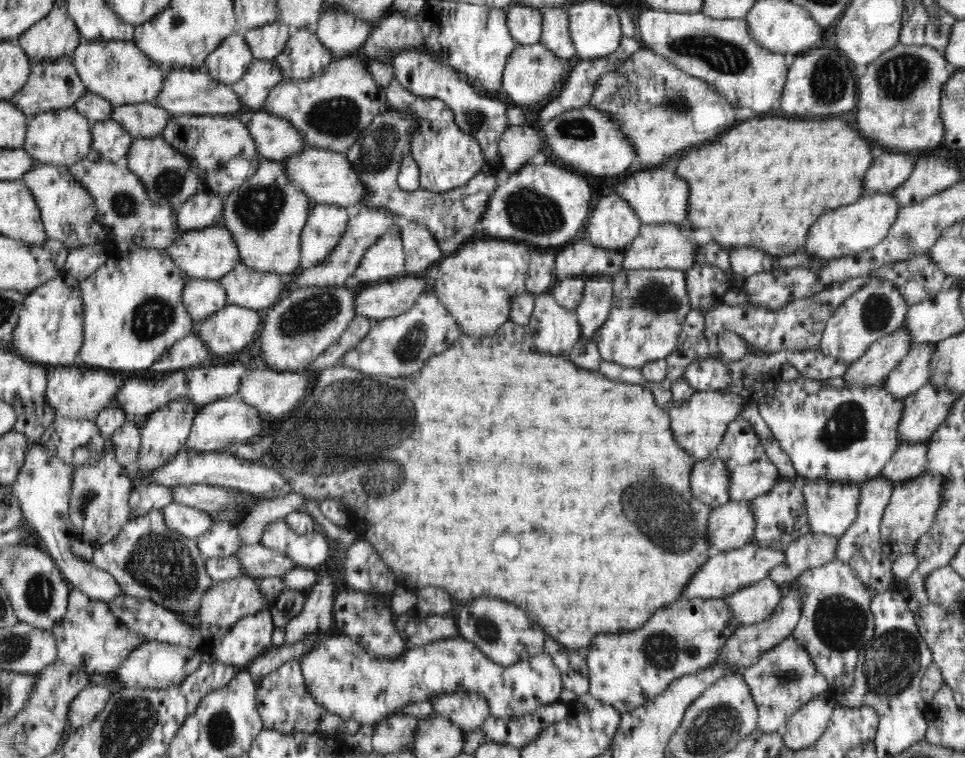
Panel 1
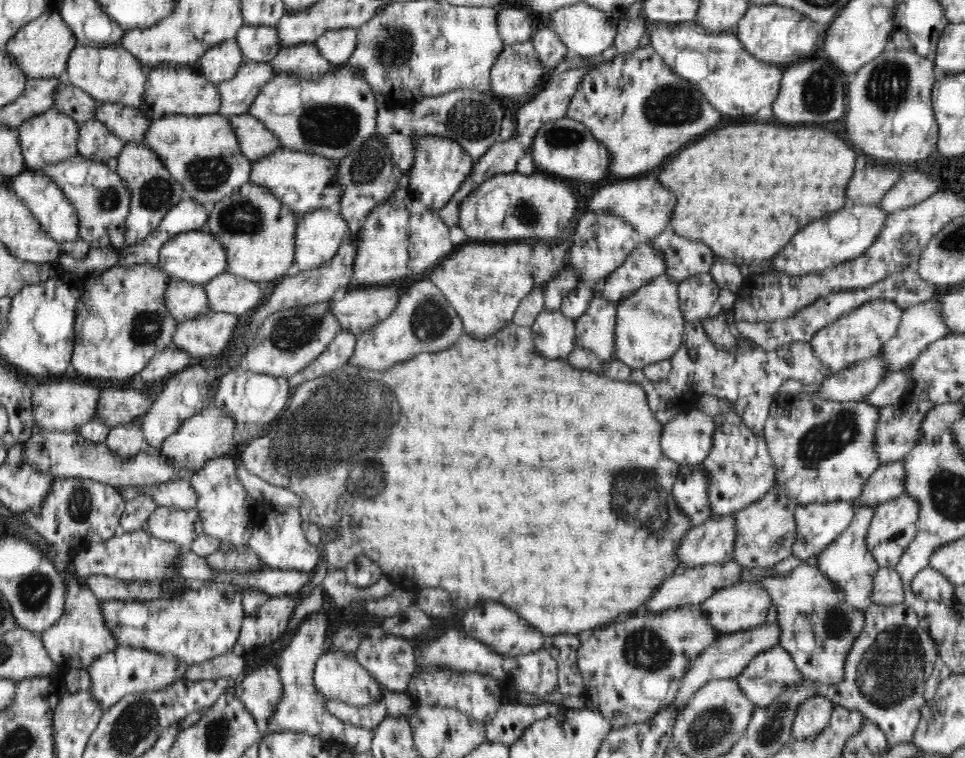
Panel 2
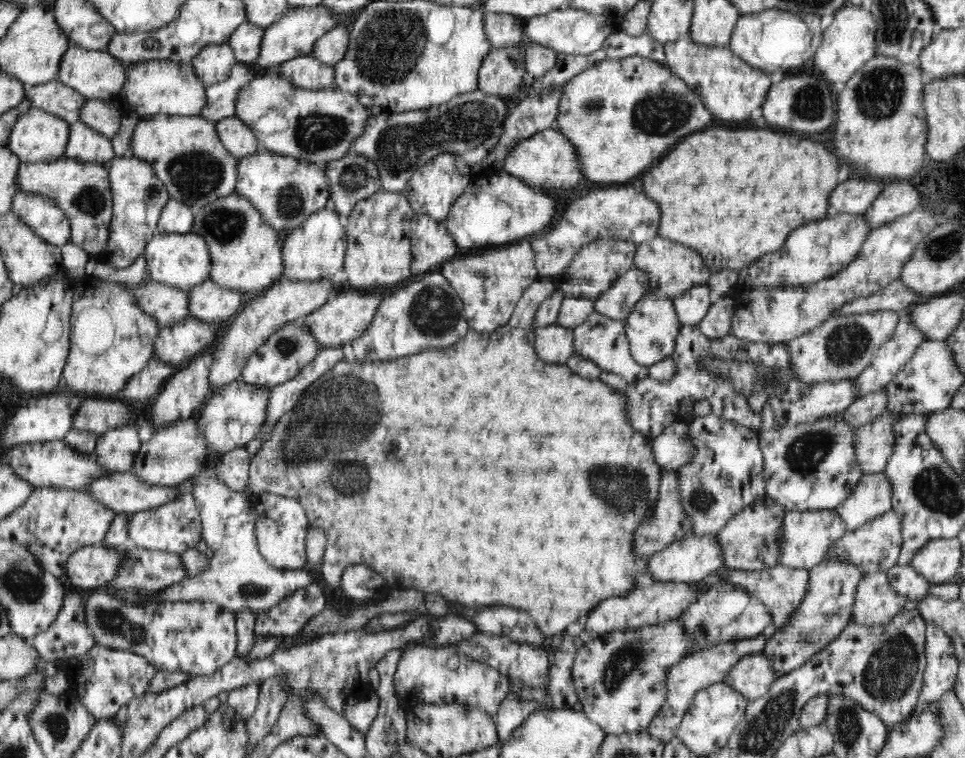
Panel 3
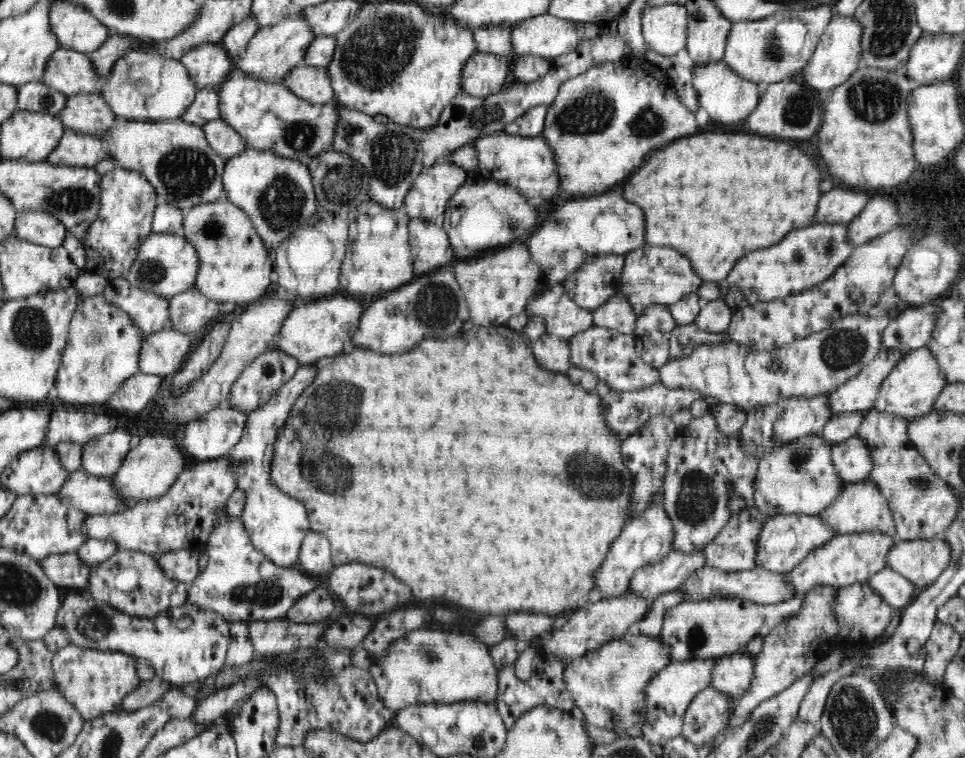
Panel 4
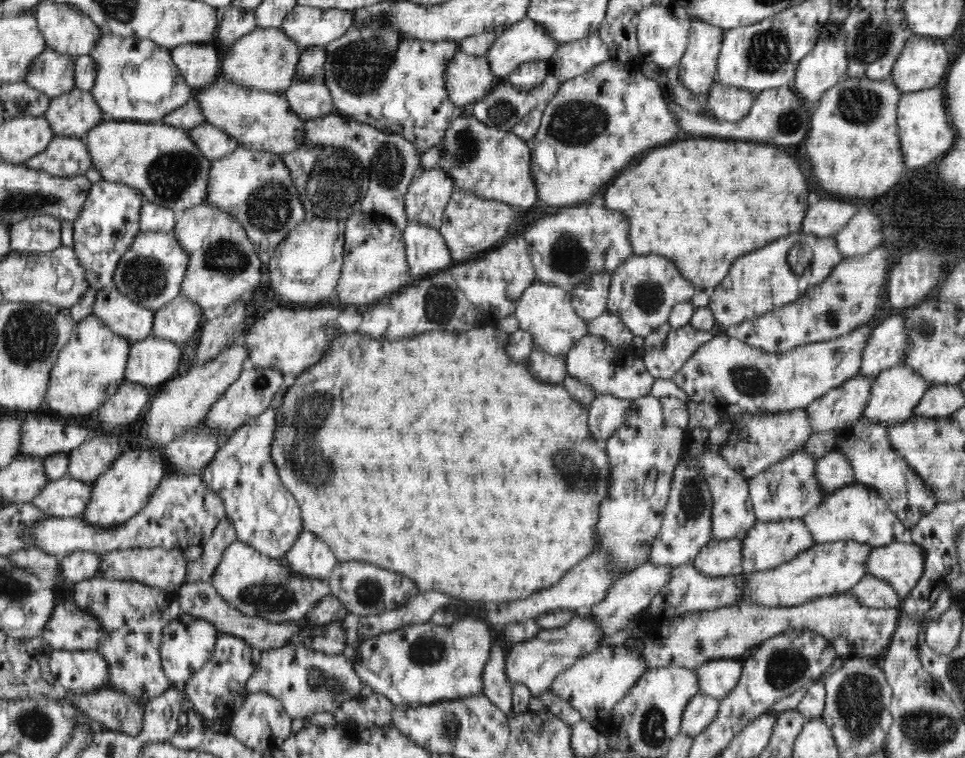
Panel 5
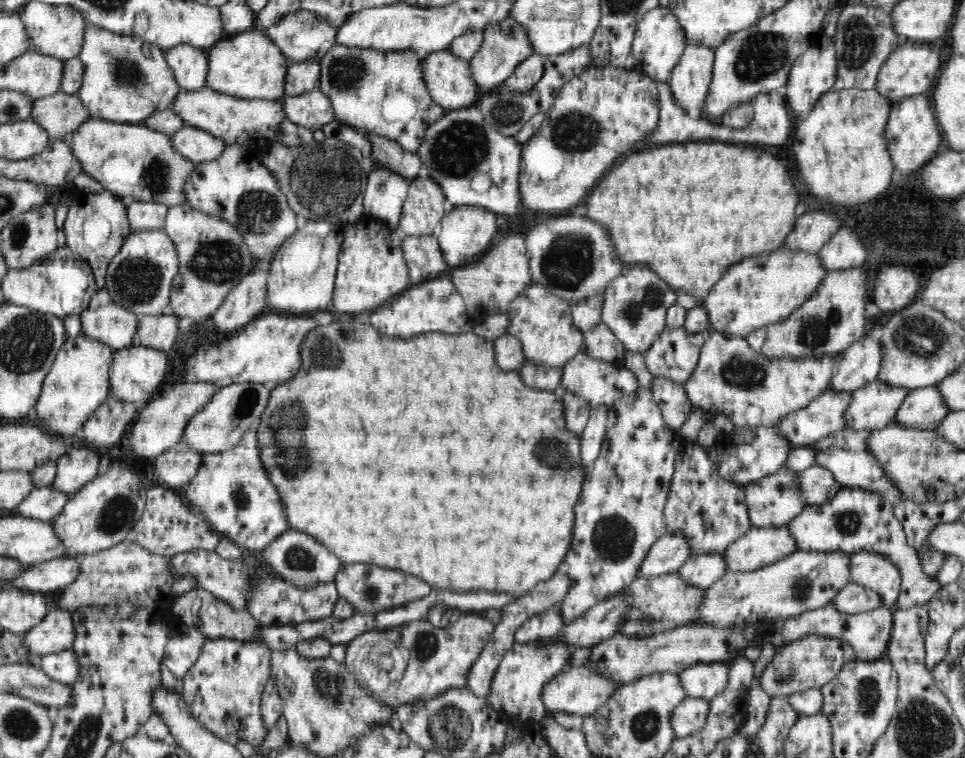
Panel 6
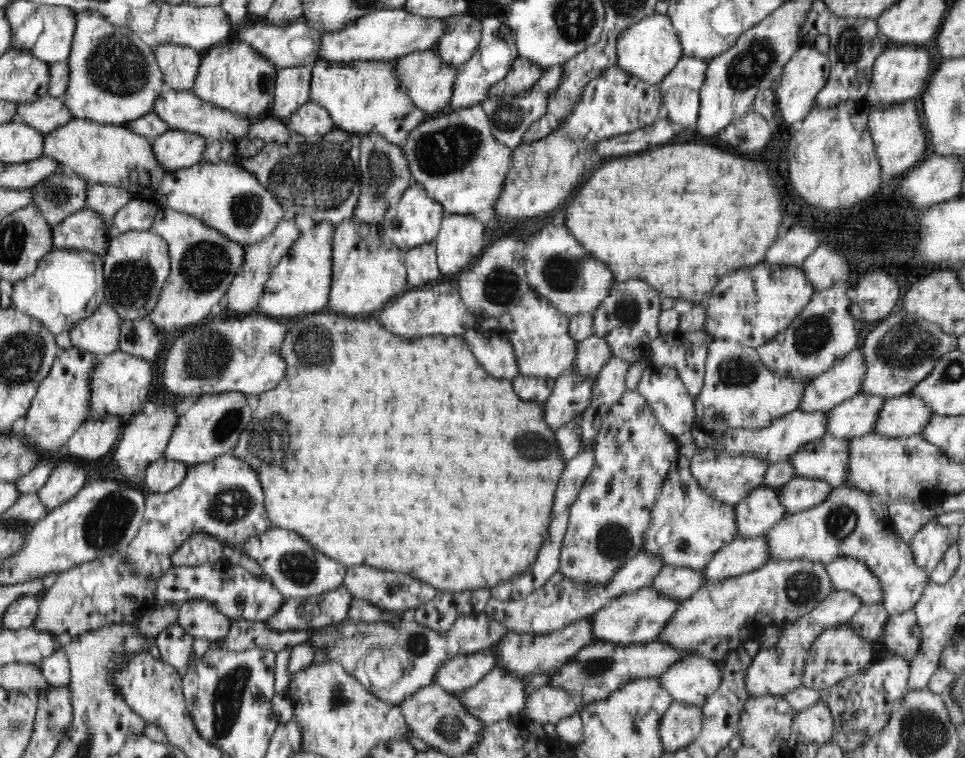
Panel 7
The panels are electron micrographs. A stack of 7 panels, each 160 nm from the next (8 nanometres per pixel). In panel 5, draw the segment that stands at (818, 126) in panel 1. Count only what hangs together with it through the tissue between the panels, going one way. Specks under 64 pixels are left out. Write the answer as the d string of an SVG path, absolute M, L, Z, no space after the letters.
M684 140L684 142L676 142L670 146L662 146L656 148L652 152L648 152L640 164L632 164L624 174L620 174L616 180L610 182L610 186L604 194L606 198L606 208L610 210L622 210L628 218L630 218L630 234L628 240L632 243L632 252L634 255L656 255L666 256L670 260L674 260L676 270L680 271L680 275L688 280L695 290L712 292L724 276L728 274L728 270L732 263L739 256L746 255L750 251L766 247L767 244L778 240L780 236L786 234L797 233L802 228L804 214L808 210L808 182L804 172L800 170L800 164L796 158L788 156L784 150L778 150L776 146L766 146L766 144L752 144L752 142L738 142L738 140Z

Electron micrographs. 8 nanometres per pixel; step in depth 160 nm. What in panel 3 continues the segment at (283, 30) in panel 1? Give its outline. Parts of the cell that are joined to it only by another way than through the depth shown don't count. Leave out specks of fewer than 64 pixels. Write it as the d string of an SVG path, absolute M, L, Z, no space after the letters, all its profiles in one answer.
M246 20L231 34L229 46L238 62L251 64L259 56L265 29Z

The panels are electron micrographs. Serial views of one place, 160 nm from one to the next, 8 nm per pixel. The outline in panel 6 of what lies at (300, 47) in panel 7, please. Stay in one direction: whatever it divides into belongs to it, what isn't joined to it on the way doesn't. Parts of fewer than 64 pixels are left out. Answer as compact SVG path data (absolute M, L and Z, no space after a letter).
M300 8L297 11L289 12L280 22L269 28L264 29L269 40L276 44L289 63L304 62L304 60L320 61L326 52L336 43L337 28L334 28L330 22L318 17L312 11L305 11Z

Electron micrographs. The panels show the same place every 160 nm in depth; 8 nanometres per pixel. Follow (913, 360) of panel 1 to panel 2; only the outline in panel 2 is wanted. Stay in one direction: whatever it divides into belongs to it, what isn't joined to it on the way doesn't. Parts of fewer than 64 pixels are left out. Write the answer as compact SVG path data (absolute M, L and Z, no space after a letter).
M909 366L894 374L886 375L863 400L879 409L898 403L904 399L906 390L908 390L908 378L910 378L908 374Z

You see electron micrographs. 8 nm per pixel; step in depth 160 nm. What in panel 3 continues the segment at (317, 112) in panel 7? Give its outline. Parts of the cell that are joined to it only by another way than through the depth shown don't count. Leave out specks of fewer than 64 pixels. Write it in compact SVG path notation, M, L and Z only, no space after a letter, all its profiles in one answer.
M308 54L280 64L278 75L298 88L326 90L326 87L334 86L335 69Z

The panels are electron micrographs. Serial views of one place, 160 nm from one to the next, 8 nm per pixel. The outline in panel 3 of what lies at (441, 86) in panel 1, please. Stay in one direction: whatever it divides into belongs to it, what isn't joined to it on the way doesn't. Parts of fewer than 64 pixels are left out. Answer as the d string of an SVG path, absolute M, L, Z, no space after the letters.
M477 89L424 111L369 114L360 136L352 140L350 151L356 151L376 164L381 190L402 192L407 187L409 175L431 163L436 155L443 152L461 155L488 140L492 131L507 118L506 105L505 98L488 95Z

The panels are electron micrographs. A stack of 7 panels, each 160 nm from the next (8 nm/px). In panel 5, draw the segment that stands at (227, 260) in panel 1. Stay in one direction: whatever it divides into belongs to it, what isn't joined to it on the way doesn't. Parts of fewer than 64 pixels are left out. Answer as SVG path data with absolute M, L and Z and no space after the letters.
M140 232L132 241L132 246L121 256L113 273L113 284L120 294L155 313L180 295L187 266L188 255L173 233Z

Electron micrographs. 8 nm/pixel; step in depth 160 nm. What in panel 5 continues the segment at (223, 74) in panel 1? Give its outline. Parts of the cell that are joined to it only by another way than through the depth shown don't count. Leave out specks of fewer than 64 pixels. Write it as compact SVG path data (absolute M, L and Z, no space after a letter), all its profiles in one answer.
M216 43L182 44L170 52L173 63L190 88L202 88L219 79L220 64Z

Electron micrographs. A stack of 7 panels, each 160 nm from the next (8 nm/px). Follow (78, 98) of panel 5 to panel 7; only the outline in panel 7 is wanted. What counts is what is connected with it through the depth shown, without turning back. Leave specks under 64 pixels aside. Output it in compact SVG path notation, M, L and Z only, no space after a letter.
M45 95L36 102L20 103L17 106L15 118L17 121L26 123L45 135L52 132L53 129L64 126L74 116L65 107L62 98Z

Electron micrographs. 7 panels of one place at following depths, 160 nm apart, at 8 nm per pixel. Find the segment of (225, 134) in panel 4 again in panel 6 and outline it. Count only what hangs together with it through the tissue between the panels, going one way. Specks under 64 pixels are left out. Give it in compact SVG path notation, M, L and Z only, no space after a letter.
M184 126L170 137L174 149L195 165L216 160L227 145L221 138L213 137L198 127Z

